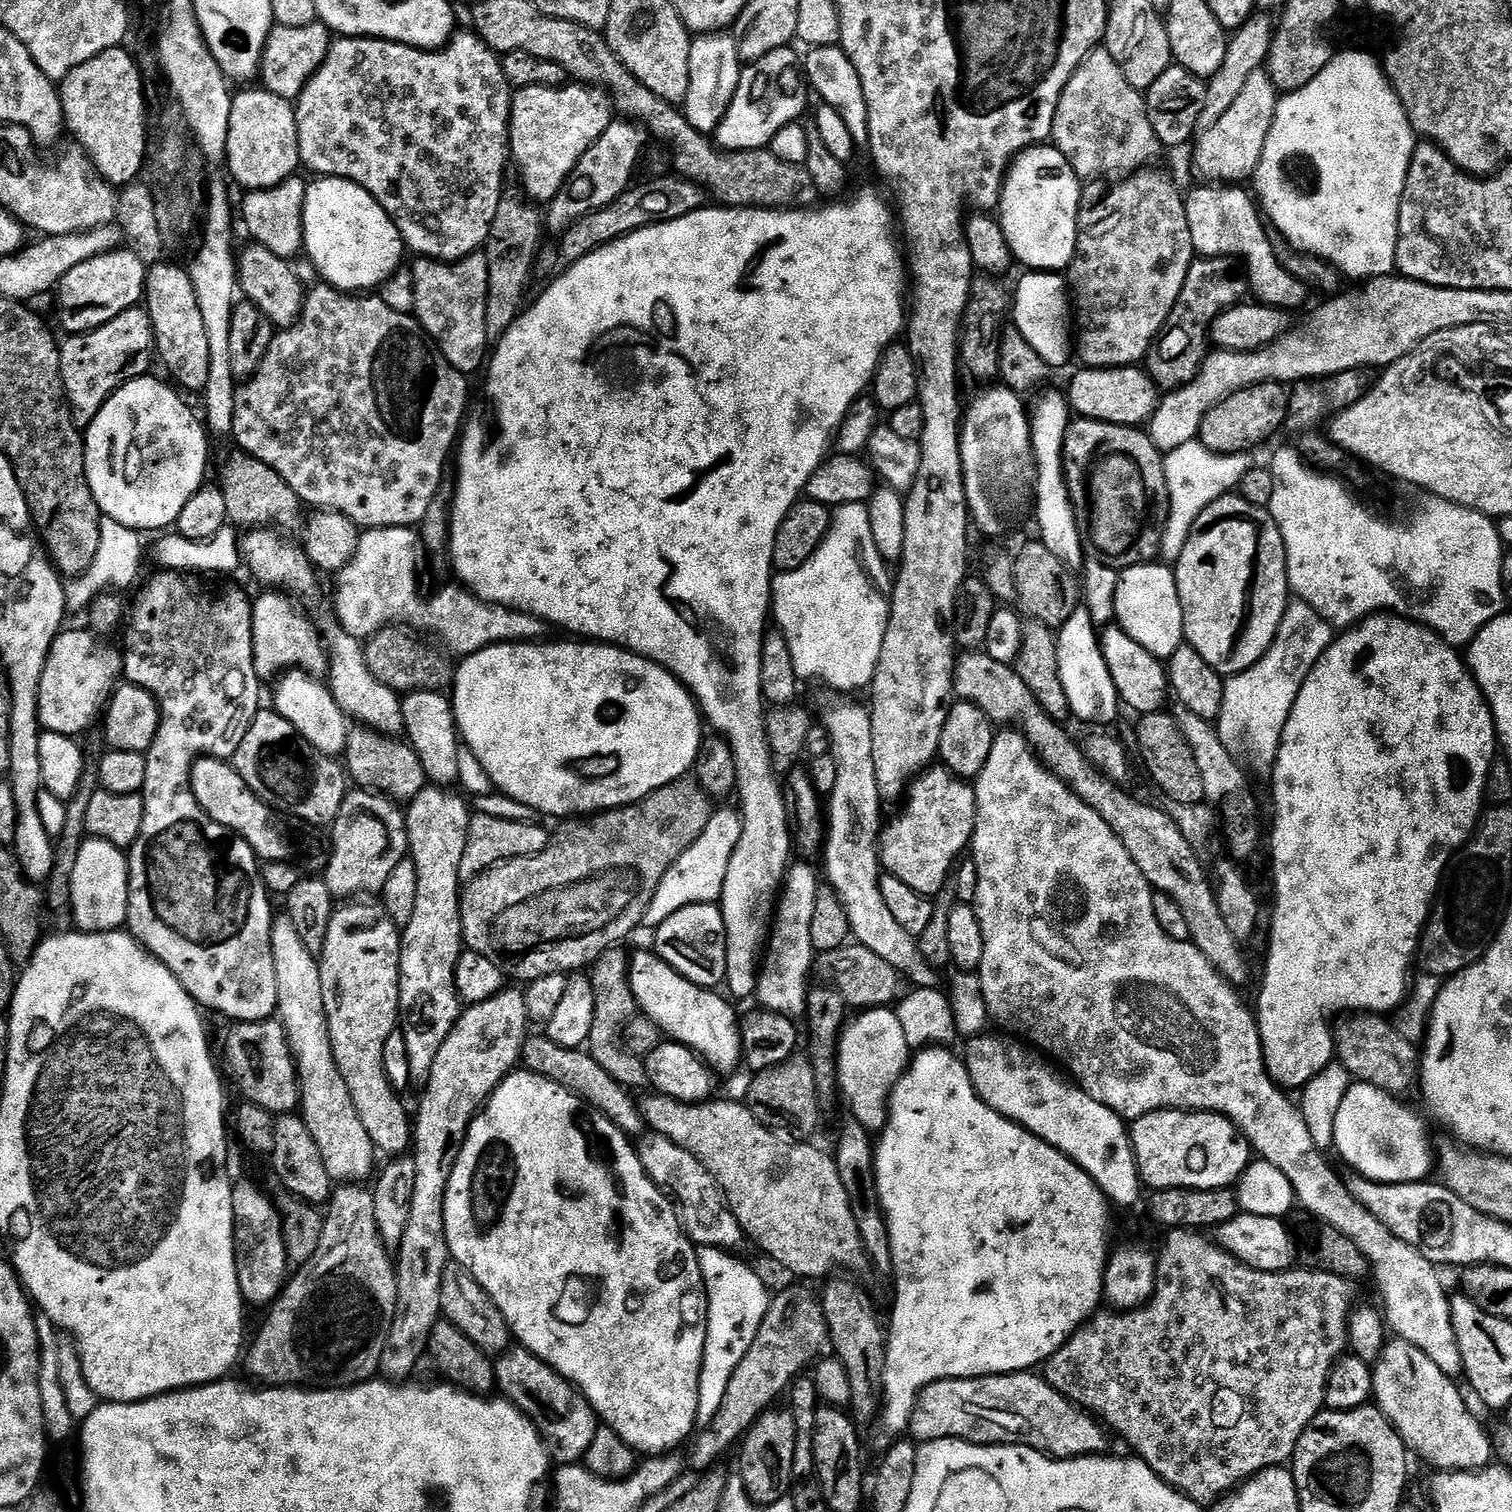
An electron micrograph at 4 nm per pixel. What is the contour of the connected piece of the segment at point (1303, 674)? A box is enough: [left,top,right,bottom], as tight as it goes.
[1220,603,1334,762]

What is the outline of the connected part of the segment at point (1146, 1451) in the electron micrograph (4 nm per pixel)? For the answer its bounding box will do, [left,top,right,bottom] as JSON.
[1042,1228,1354,1506]

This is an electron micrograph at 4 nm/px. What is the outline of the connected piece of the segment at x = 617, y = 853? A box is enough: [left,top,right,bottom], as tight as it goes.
[460,779,714,964]

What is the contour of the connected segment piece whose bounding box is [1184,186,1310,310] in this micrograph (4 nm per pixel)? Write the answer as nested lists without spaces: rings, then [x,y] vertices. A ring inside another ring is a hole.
[[[1240,186],[1208,187],[1212,188],[1196,188],[1192,193],[1187,193],[1184,202],[1186,218],[1190,222],[1192,245],[1196,247],[1197,253],[1201,257],[1244,258],[1248,263],[1246,279],[1254,296],[1256,292],[1255,299],[1261,304],[1293,310],[1292,308],[1306,303],[1308,292],[1310,293],[1309,285],[1292,275],[1284,267],[1279,255],[1276,257],[1276,248],[1264,229],[1265,221],[1257,201],[1253,197],[1252,201]]]

